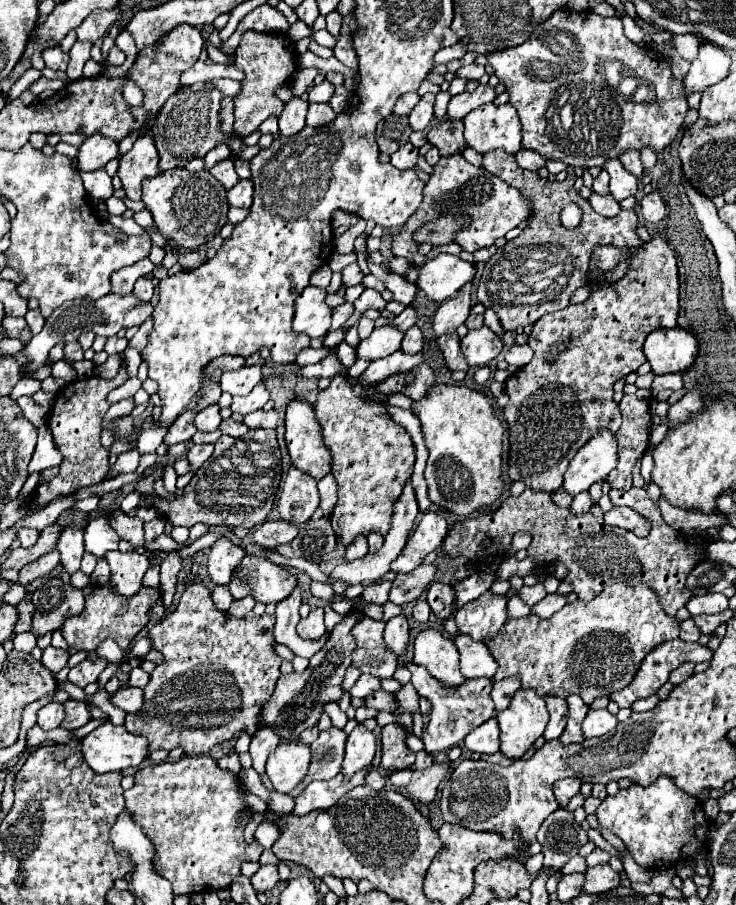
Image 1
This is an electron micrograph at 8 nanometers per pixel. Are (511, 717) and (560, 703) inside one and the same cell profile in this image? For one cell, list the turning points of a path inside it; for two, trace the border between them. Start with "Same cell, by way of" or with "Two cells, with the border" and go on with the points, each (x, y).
Two cells, with the border (543, 736), (546, 726), (549, 722), (549, 712), (544, 697)

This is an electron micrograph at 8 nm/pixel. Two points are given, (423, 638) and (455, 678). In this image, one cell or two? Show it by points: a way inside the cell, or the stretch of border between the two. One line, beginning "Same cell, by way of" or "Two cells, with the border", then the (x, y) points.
Same cell, by way of (440, 673)

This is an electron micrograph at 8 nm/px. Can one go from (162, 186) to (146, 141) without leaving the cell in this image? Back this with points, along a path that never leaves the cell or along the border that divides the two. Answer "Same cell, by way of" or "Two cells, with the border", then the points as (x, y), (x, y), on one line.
Two cells, with the border (142, 199), (143, 183), (145, 183), (147, 179), (158, 177), (161, 171)

